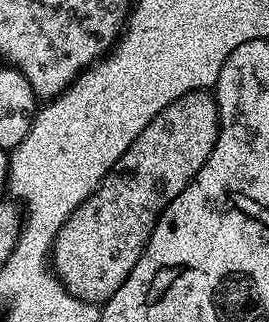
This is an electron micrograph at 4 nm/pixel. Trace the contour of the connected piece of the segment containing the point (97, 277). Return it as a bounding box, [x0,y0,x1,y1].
[52,91,218,305]

